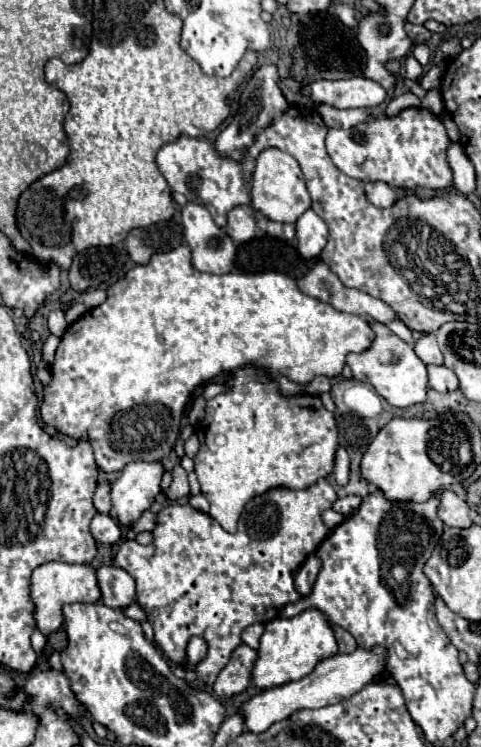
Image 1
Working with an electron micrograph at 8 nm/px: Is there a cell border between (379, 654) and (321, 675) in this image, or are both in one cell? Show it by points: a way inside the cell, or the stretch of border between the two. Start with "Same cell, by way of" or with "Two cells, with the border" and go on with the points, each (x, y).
Same cell, by way of (339, 686)

